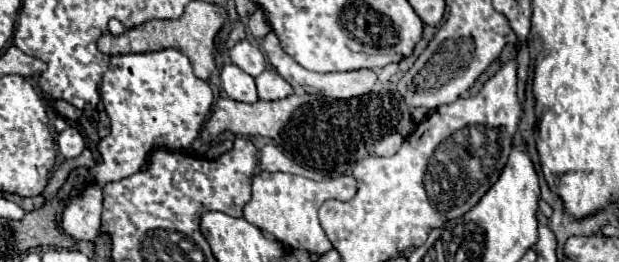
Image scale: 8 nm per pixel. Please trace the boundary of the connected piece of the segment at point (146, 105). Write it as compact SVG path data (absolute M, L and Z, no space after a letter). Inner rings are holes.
M159 49L159 51L149 51L149 53L127 53L127 55L111 57L109 69L103 75L103 83L101 83L101 99L111 119L111 133L105 139L101 139L97 147L101 153L101 165L91 169L91 185L87 185L87 189L67 205L61 219L61 227L75 241L93 241L99 235L105 183L113 183L141 171L145 163L149 161L149 155L157 149L177 151L193 143L193 139L199 135L201 125L211 109L213 93L207 81L195 77L189 59L181 51Z

